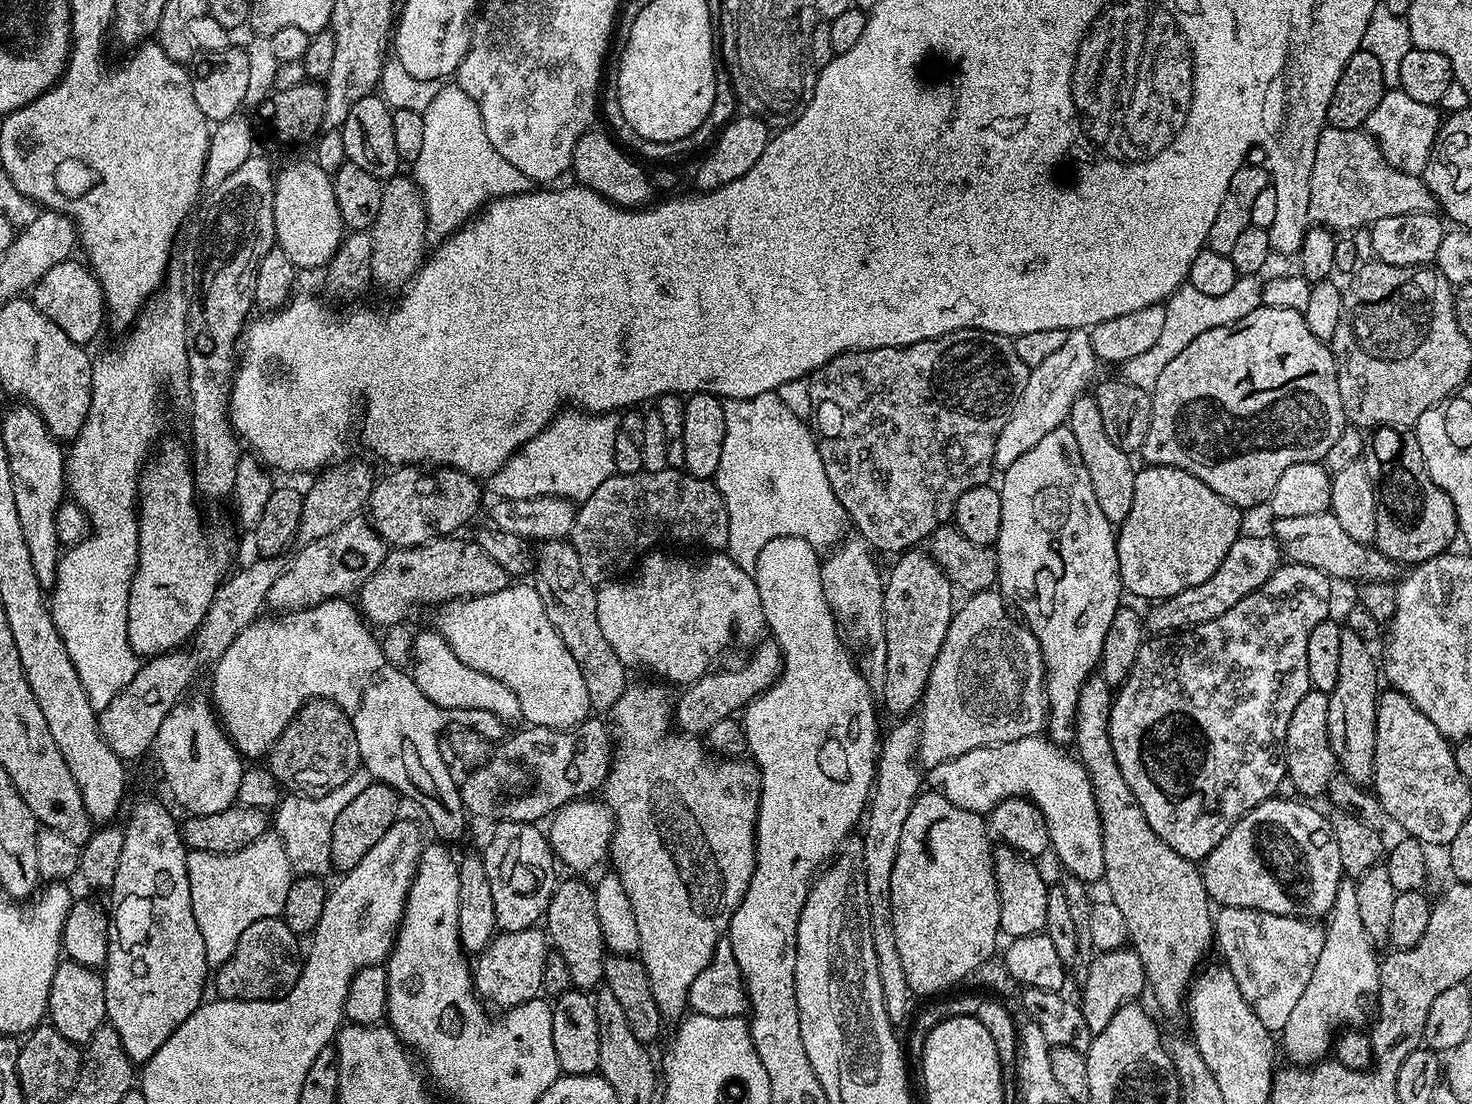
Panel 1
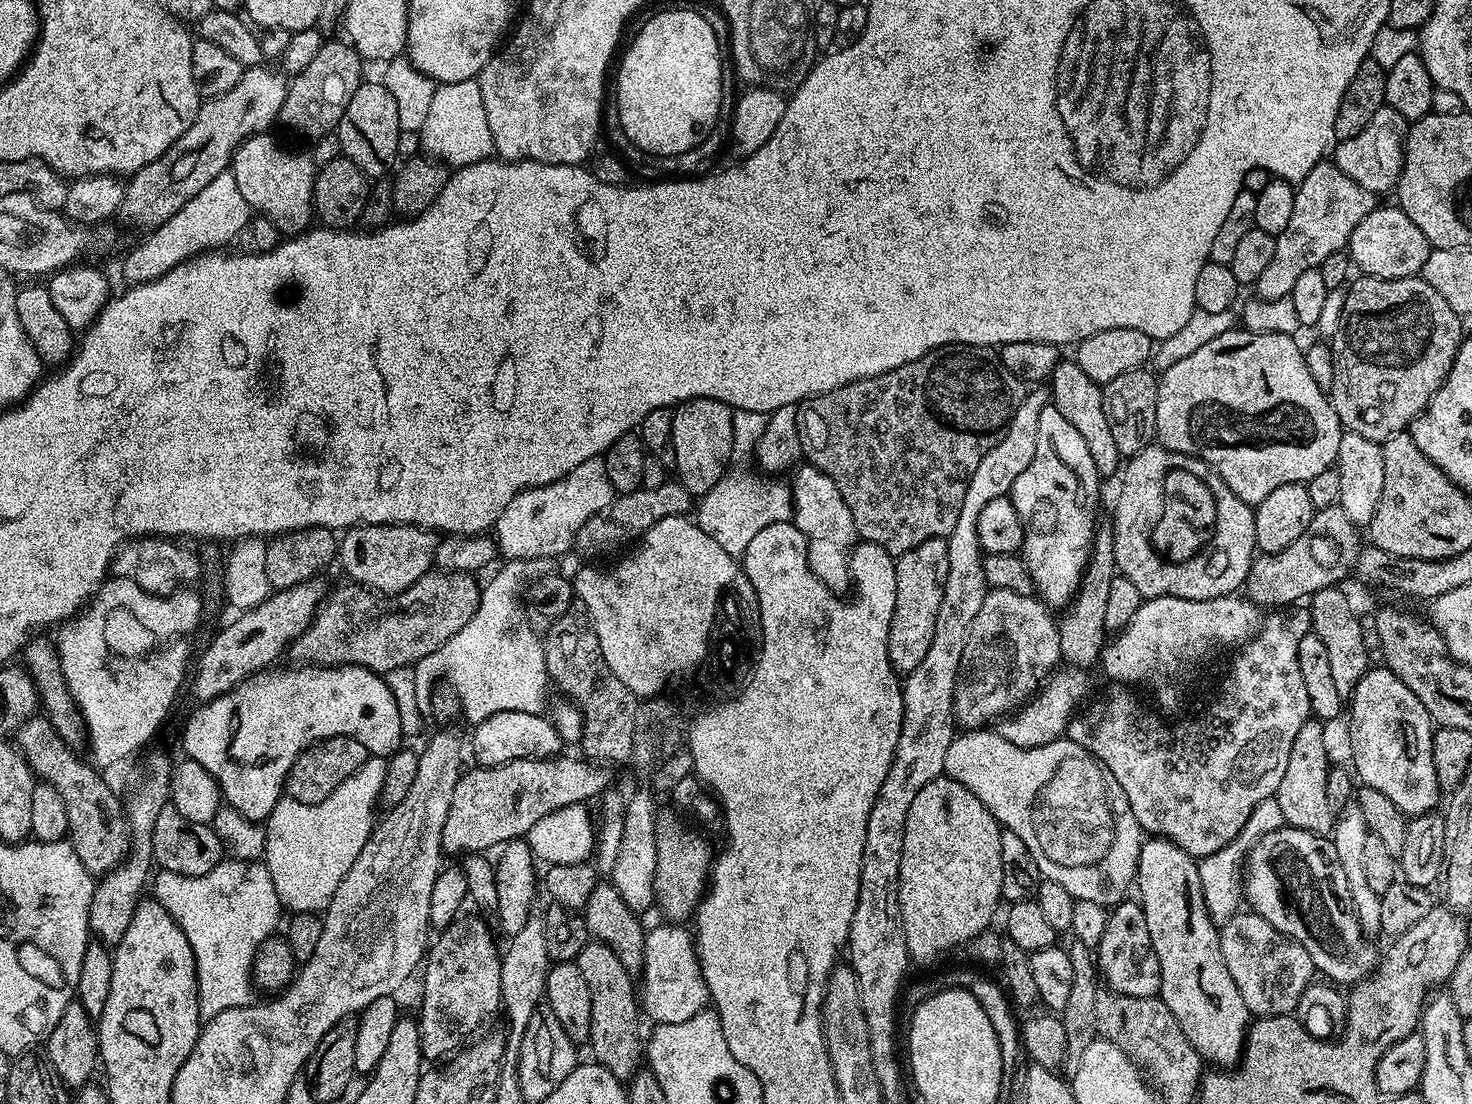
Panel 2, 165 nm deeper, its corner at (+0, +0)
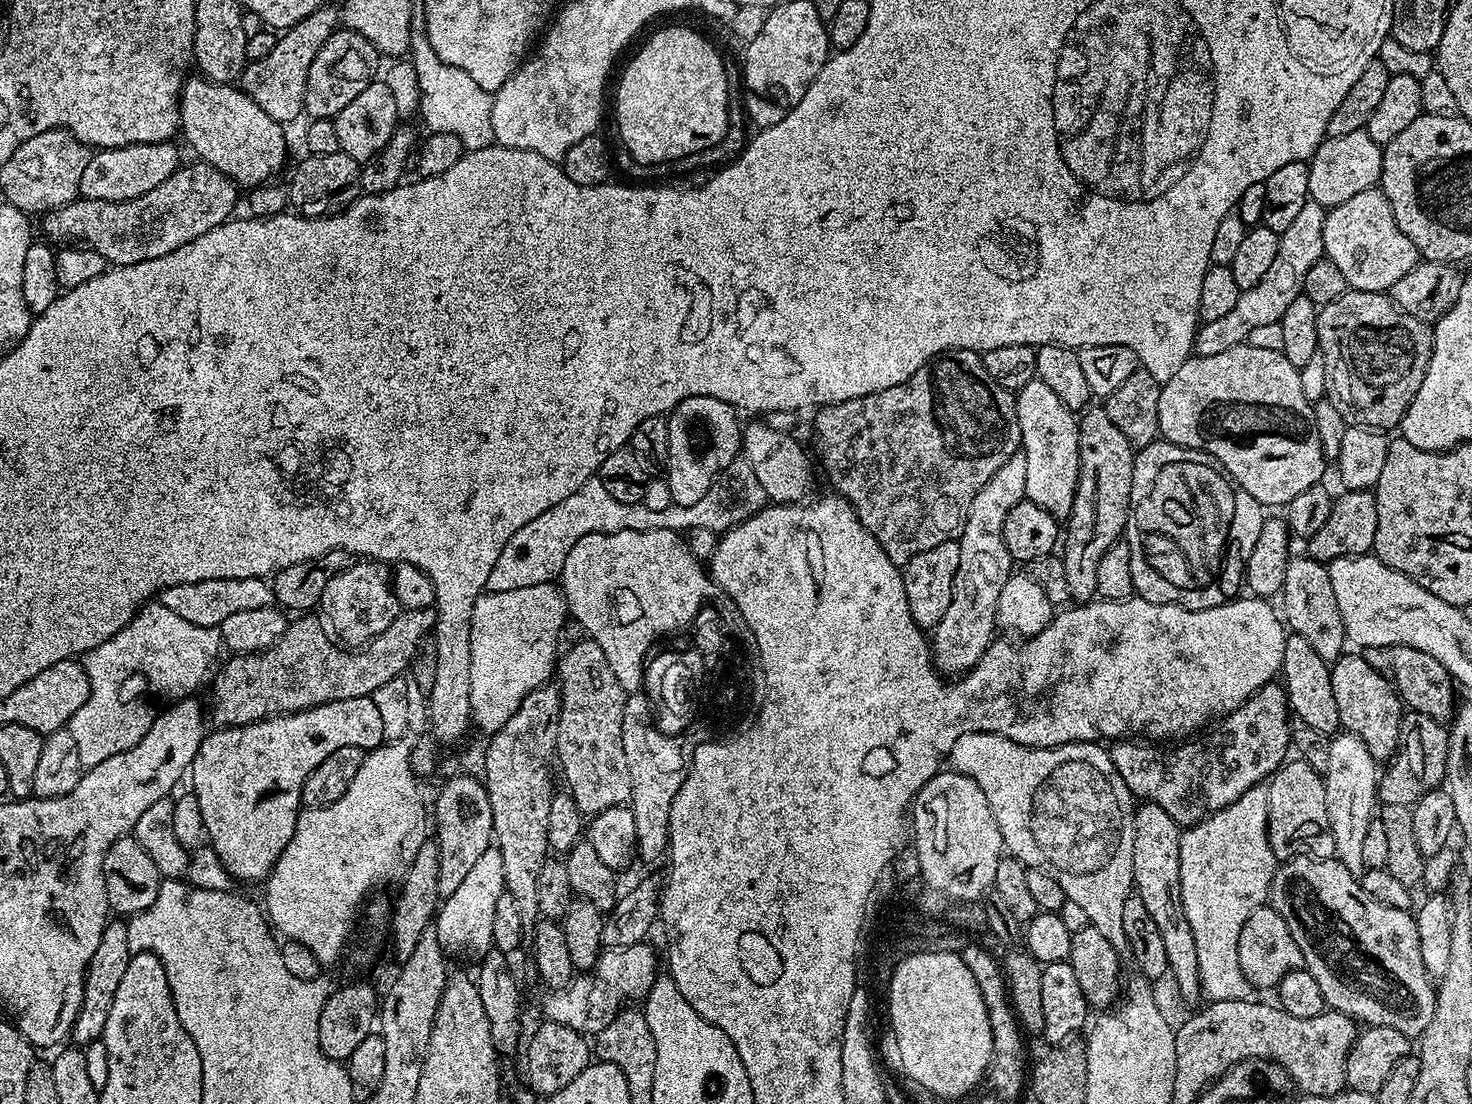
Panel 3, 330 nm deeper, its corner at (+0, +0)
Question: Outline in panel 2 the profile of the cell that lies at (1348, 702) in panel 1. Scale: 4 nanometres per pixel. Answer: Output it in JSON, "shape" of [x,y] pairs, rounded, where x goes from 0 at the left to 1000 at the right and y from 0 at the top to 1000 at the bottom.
{"shape":[[[910,532],[899,533],[898,535],[891,540],[891,572],[894,572],[895,578],[898,578],[898,582],[901,584],[904,595],[904,608],[906,613],[909,629],[912,632],[916,632],[918,631],[920,621],[923,621],[924,615],[929,610],[931,595],[925,582],[925,559],[921,558],[918,545],[916,544],[915,538],[910,535]]]}

